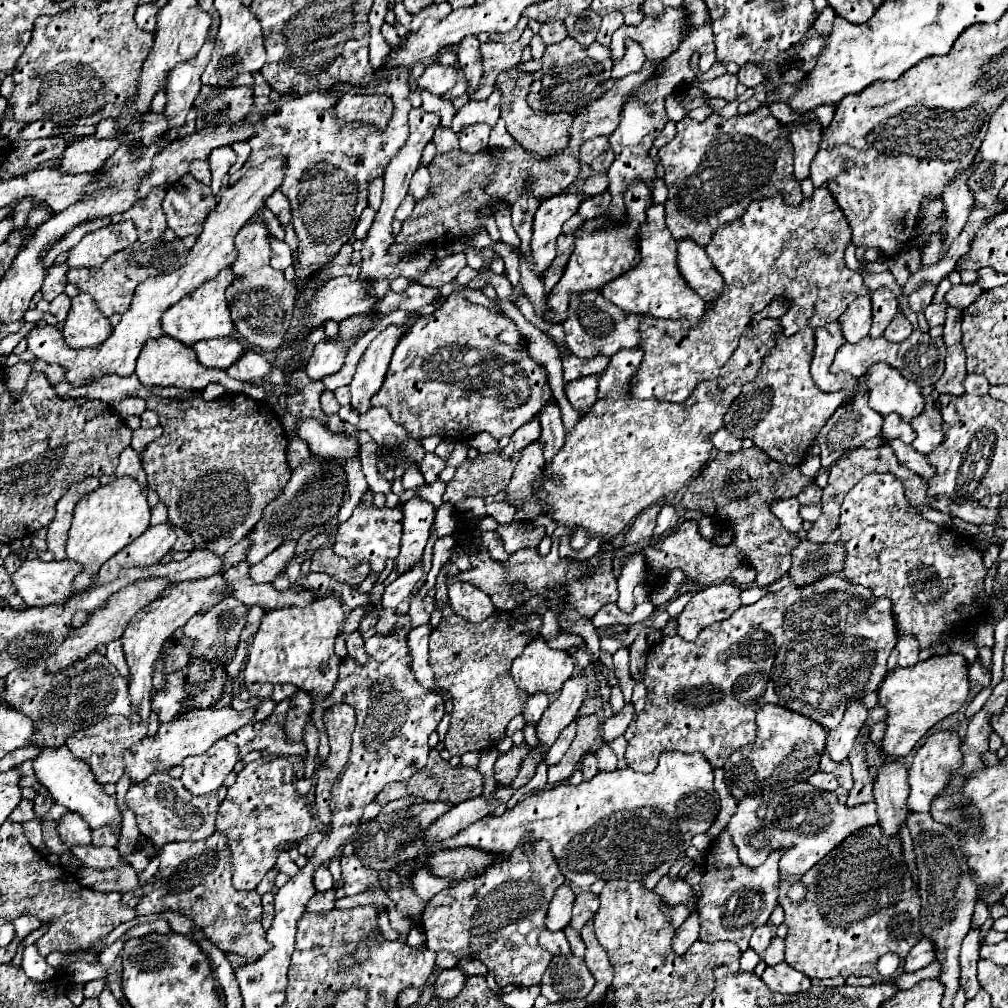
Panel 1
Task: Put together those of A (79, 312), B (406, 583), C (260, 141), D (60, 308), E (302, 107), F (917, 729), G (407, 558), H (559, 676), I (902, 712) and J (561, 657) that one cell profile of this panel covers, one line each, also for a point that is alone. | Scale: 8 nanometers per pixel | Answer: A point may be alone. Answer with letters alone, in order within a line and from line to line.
A
B
C E
D
F I
G
H J

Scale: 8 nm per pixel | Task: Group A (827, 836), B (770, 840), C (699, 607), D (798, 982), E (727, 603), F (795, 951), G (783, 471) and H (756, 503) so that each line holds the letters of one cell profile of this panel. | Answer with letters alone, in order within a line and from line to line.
A B
C E
D
F
G H

